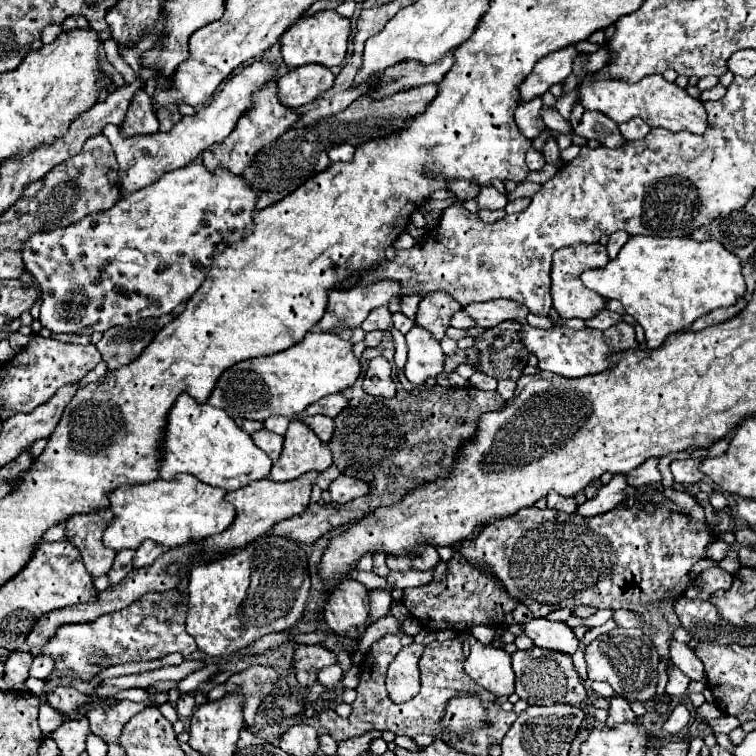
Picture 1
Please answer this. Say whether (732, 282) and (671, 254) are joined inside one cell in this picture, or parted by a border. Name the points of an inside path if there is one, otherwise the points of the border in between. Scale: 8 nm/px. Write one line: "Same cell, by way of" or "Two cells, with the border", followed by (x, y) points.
Same cell, by way of (705, 264), (683, 258)

